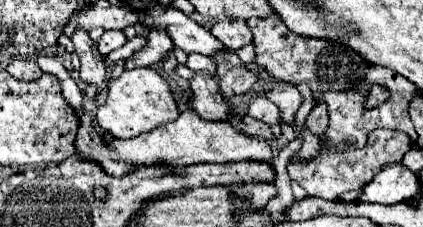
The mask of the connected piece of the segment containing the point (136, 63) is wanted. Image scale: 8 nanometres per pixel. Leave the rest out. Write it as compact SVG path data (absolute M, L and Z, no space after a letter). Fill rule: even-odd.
M150 29L146 39L148 39L148 43L142 47L142 51L138 51L136 55L132 55L126 61L126 65L124 65L126 69L150 67L150 65L158 63L170 49L174 49L174 43L164 29Z

